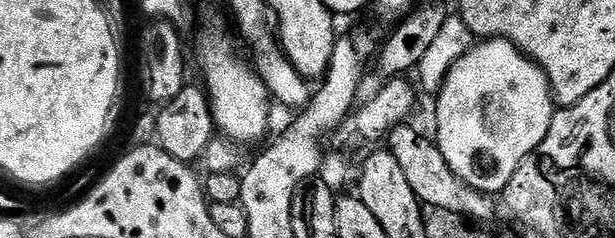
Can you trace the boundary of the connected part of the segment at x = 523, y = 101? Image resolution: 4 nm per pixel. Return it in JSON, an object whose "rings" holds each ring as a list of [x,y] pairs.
{"rings":[[[490,38],[476,43],[451,67],[434,104],[436,128],[433,139],[445,162],[449,162],[449,170],[457,174],[461,183],[488,194],[502,194],[507,189],[521,162],[525,162],[525,158],[541,146],[545,134],[549,134],[551,119],[557,111],[551,83],[542,68],[513,46],[513,42]]]}

